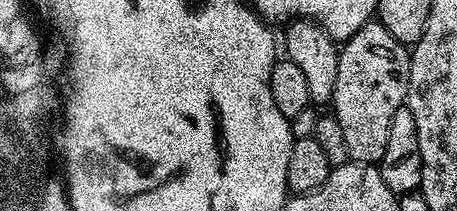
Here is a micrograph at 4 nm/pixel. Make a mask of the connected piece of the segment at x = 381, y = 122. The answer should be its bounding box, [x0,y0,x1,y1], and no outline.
[330,23,410,166]

